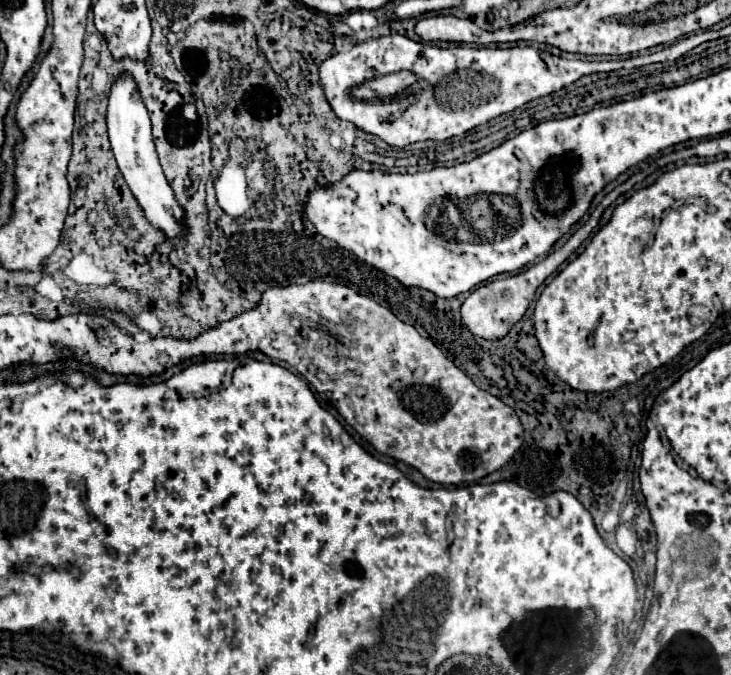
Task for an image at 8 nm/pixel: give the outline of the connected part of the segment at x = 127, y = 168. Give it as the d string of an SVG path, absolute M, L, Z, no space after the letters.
M122 73L110 89L108 95L108 113L106 113L106 123L108 123L108 137L112 143L112 151L114 157L118 161L118 167L130 187L130 191L136 195L140 207L144 209L148 221L162 229L168 237L176 237L180 233L184 233L184 223L180 225L180 221L184 219L184 211L180 209L172 187L168 185L160 163L158 163L158 155L154 149L154 141L152 141L152 129L150 129L150 117L148 111L144 107L144 101L138 93L136 81L132 79L130 73Z

